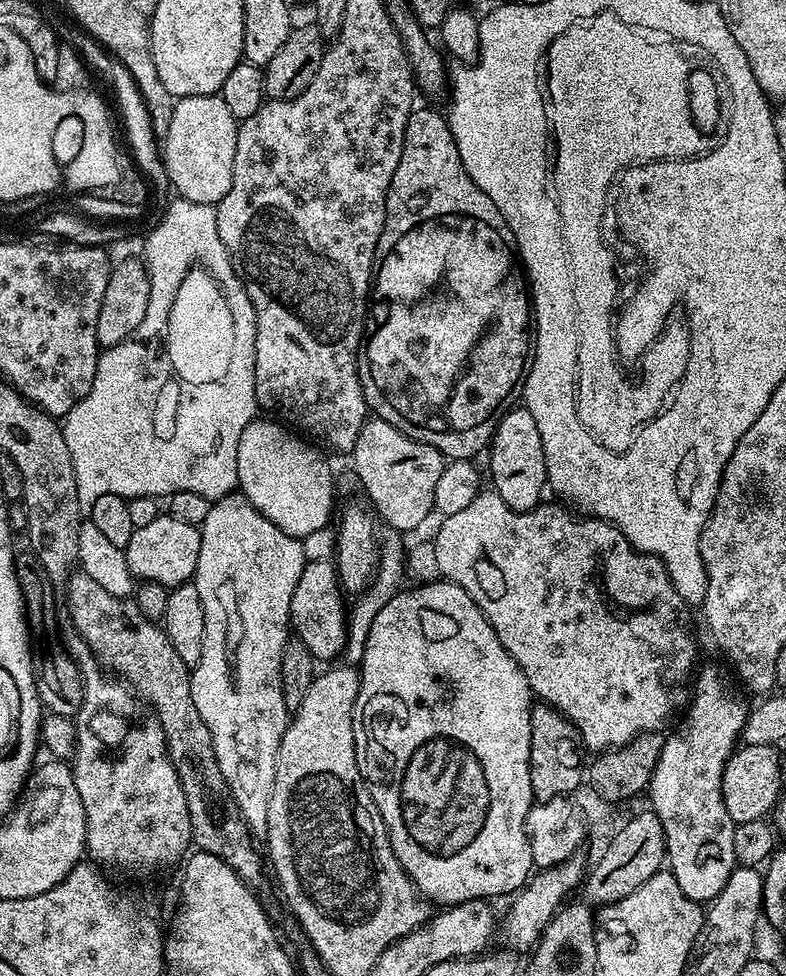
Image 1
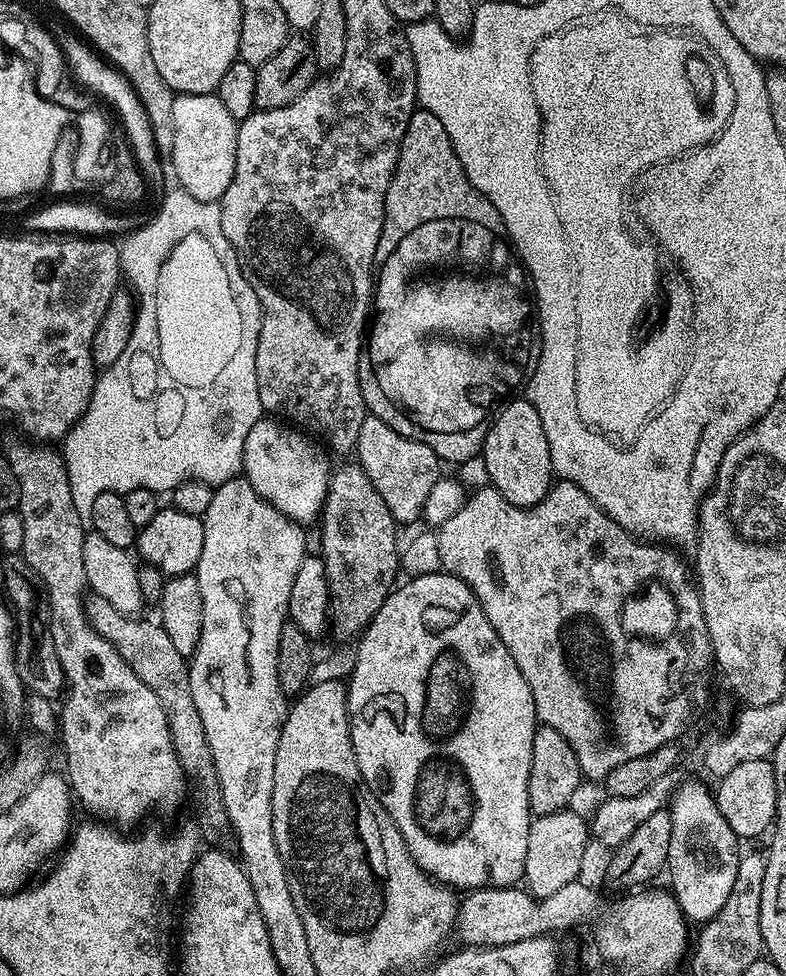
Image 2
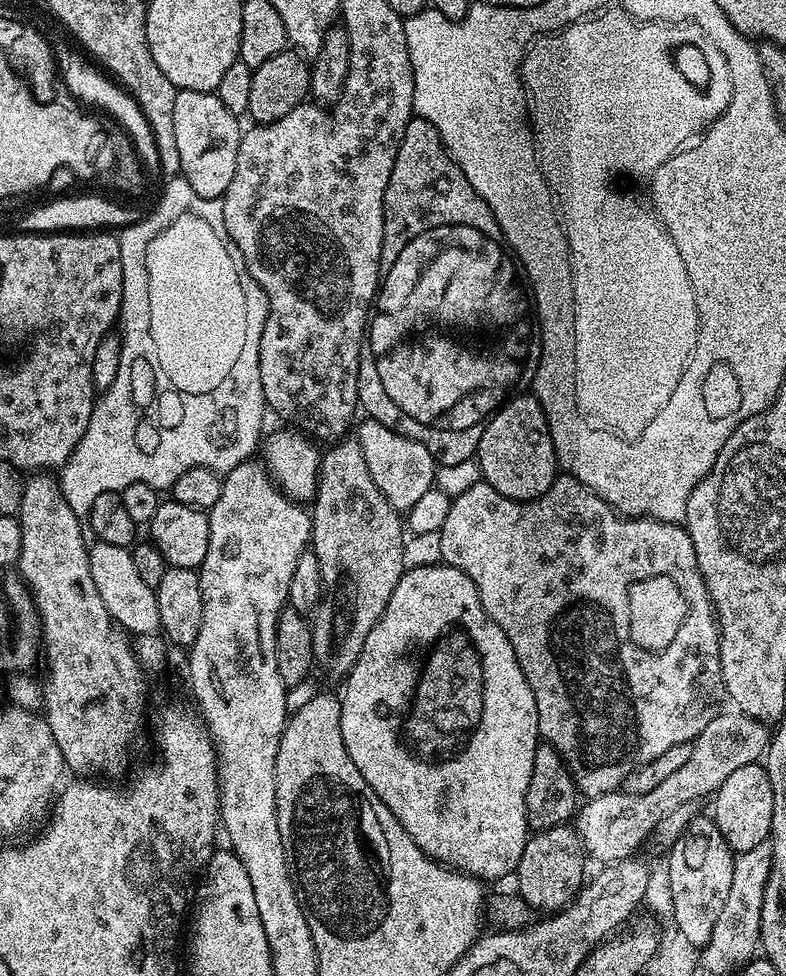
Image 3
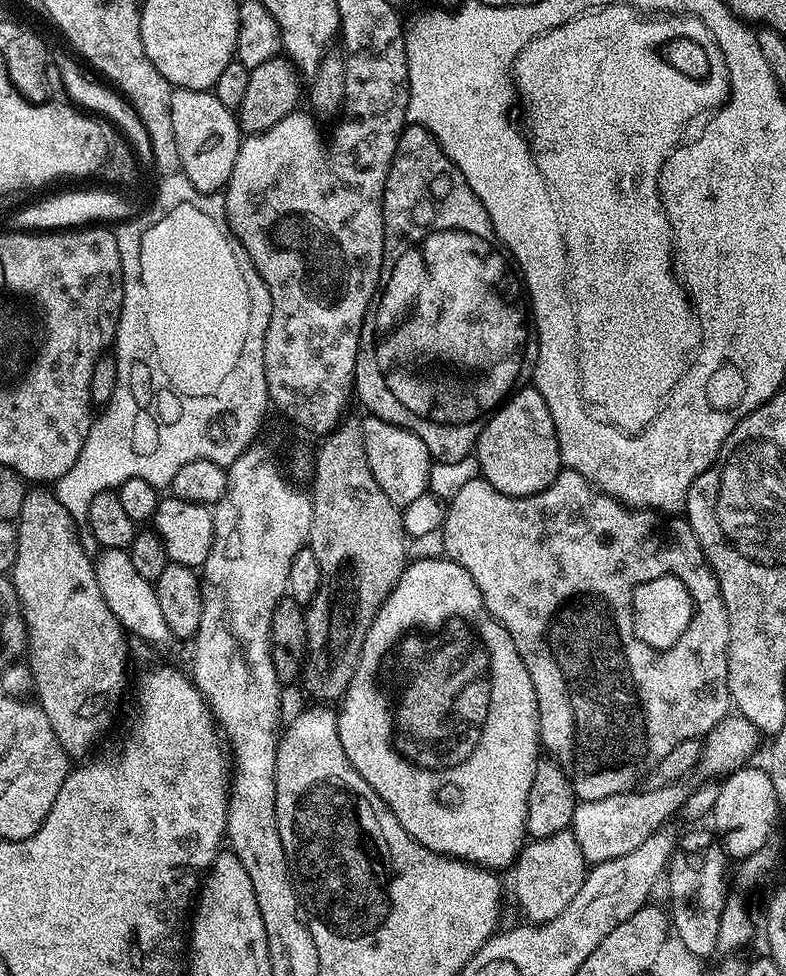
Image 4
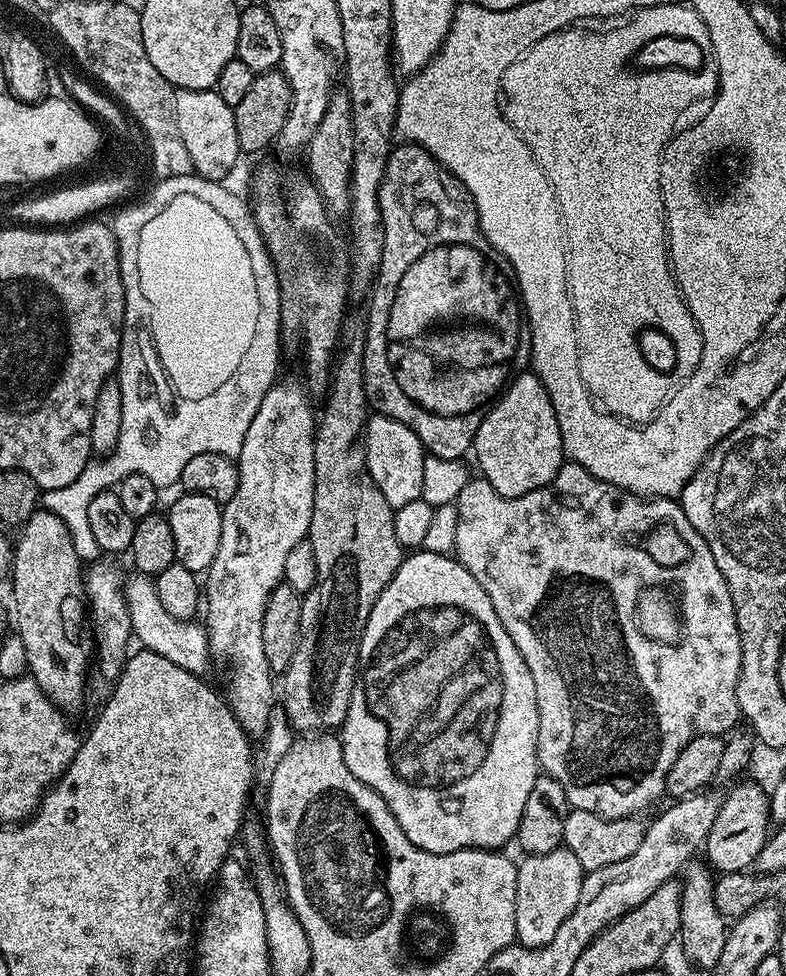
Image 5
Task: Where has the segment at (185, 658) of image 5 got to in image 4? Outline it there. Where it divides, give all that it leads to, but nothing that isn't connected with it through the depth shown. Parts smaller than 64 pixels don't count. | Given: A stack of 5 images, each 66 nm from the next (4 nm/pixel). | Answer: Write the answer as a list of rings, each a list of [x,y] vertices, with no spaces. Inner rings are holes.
[[[105,548],[95,557],[96,581],[98,590],[102,590],[102,598],[106,598],[106,606],[118,618],[125,633],[137,636],[148,644],[164,644],[173,639],[170,626],[166,626],[166,618],[162,618],[162,609],[158,607],[158,594],[153,581],[142,578],[138,570],[134,570],[134,562],[130,562],[127,551],[122,548]]]

